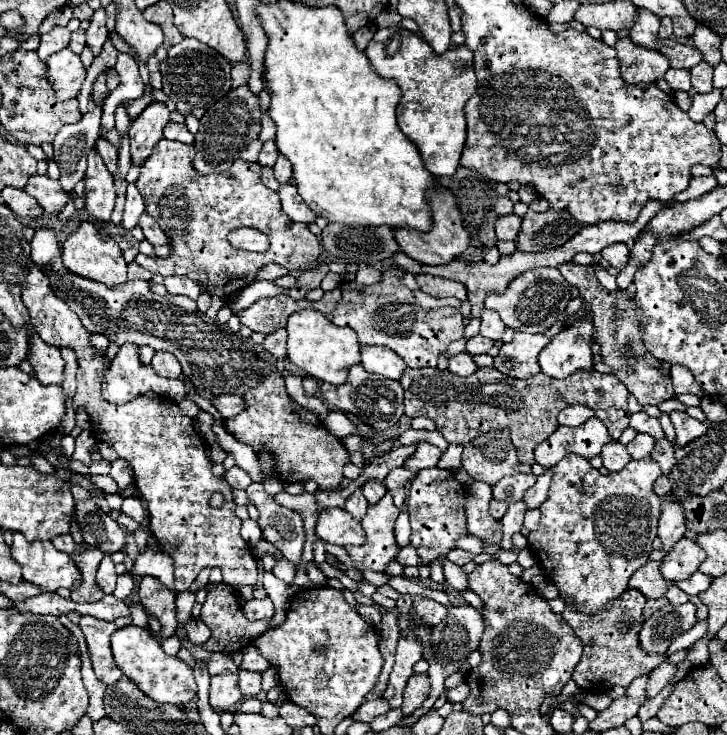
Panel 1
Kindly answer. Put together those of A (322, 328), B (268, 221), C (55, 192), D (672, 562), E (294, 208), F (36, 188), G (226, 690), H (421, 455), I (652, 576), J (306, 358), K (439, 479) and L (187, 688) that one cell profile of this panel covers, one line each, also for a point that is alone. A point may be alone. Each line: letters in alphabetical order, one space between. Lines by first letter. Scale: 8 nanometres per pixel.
A J
B
C F
D
E
G
H
I
K
L

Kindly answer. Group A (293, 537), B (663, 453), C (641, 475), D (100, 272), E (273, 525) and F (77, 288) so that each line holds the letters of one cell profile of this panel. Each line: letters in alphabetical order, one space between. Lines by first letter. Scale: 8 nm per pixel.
A E
B
C
D
F

